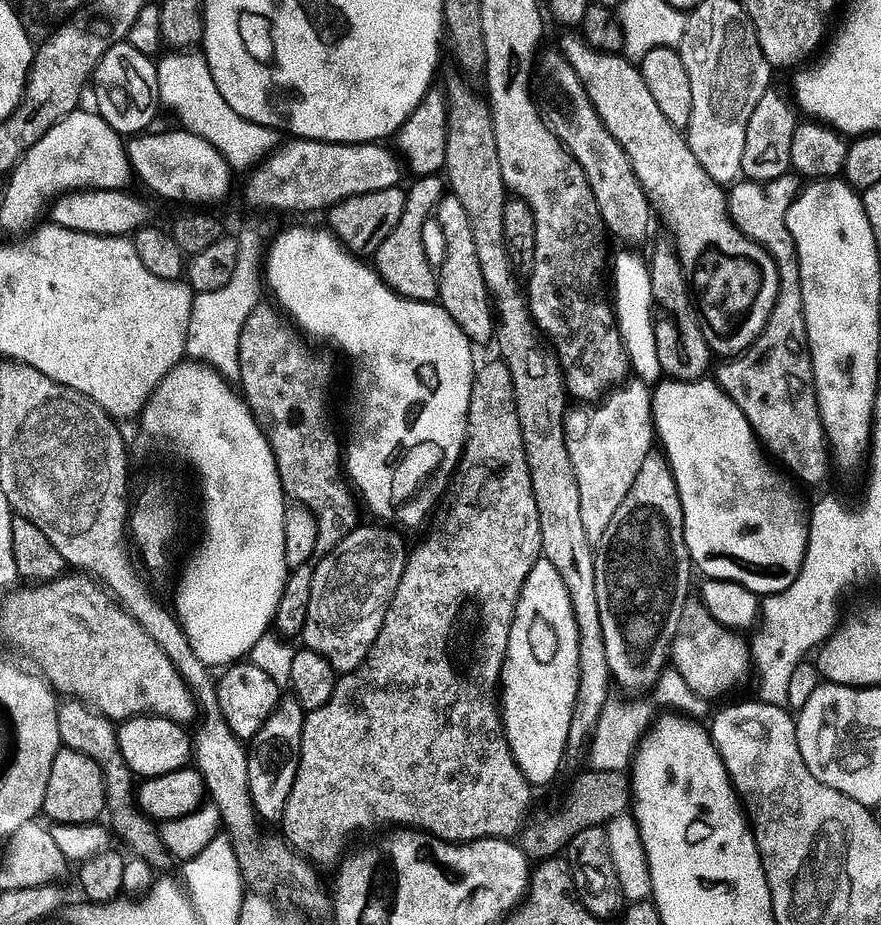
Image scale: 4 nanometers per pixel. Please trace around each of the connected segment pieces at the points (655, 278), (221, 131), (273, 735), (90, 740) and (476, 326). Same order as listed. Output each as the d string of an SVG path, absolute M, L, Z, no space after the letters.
M665 236L657 242L652 258L650 257L649 268L654 303L658 311L655 321L656 346L663 375L669 379L688 383L705 379L711 371L710 362L714 360L714 356L705 338L703 325L697 316L675 241L671 237Z
M165 55L156 65L159 103L164 108L168 107L184 123L181 125L187 131L200 136L206 142L210 142L210 146L217 148L233 170L255 169L256 165L277 147L277 129L250 122L242 118L238 110L230 107L230 102L222 98L222 90L218 90L218 82L214 82L214 74L210 74L210 66L204 55L168 55L172 56Z
M293 696L281 699L280 704L272 712L251 741L248 758L248 792L251 794L253 811L263 820L281 821L284 816L286 802L293 792L294 778L297 768L294 764L282 766L297 757L301 748L301 738L305 728L307 713Z
M72 698L59 705L58 730L60 731L60 743L64 748L73 748L75 752L86 754L90 758L94 758L94 762L98 762L104 779L108 781L108 803L111 812L113 811L112 822L110 822L111 831L119 839L121 836L128 843L128 848L132 851L131 855L137 860L144 860L153 870L173 865L174 859L163 842L161 829L143 812L133 807L134 784L132 788L132 783L134 783L134 777L126 758L122 758L120 738L113 721Z
M445 195L434 217L435 223L440 223L440 232L444 235L444 265L439 265L440 278L439 305L445 308L454 318L454 322L464 331L473 345L492 344L494 340L494 304L490 299L488 284L482 278L482 266L478 262L478 250L474 246L474 230L470 230L470 218L466 218L466 210L462 202L454 195Z

